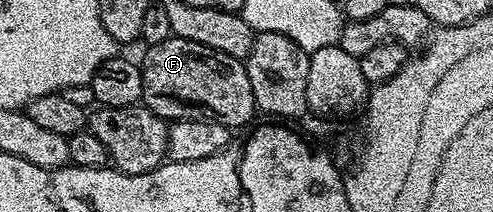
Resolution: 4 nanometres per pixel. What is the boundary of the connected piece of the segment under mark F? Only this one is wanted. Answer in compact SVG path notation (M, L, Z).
M173 35L168 36L166 42L151 45L147 51L140 70L147 107L156 110L160 100L181 100L184 104L205 108L211 119L225 124L229 130L253 123L252 115L257 115L258 109L243 60L230 58L230 54L222 54L222 50L210 50L210 46L202 46L202 42L190 42L190 38Z

